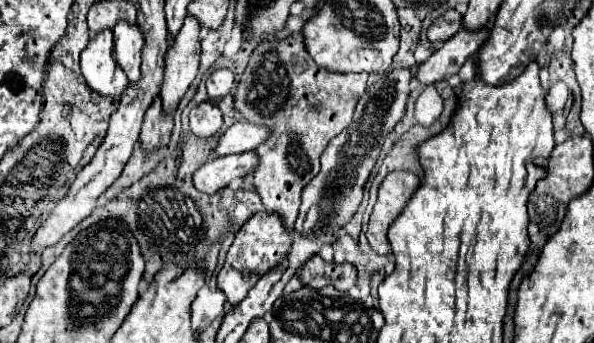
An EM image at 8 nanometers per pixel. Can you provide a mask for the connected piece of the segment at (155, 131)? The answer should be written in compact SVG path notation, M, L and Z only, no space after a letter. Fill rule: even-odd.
M156 97L144 115L144 125L142 125L142 133L140 133L142 147L148 151L164 147L170 139L172 125L174 125L172 113L164 113L162 99Z

